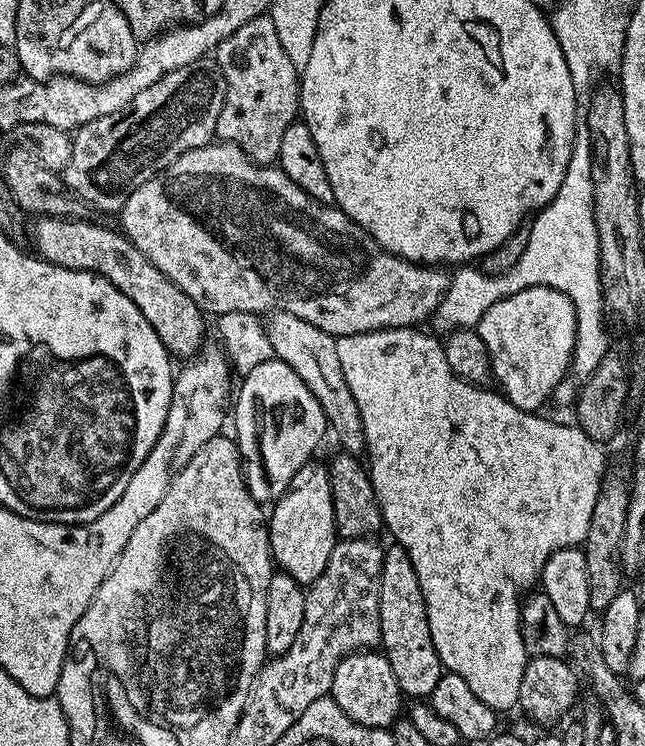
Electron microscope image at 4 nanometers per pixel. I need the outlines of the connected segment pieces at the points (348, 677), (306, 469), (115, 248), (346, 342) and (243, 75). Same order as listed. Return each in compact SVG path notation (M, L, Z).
M380 650L351 652L345 660L338 662L330 698L338 706L342 706L351 720L367 728L391 729L401 715L402 693L398 678L394 678L394 670L390 670L390 662Z
M309 462L304 464L302 470L298 470L298 474L294 474L288 489L281 496L275 497L273 504L276 505L273 506L272 512L270 508L270 515L266 520L268 541L270 542L270 550L272 551L275 567L279 571L290 574L290 578L294 578L299 584L305 586L312 585L322 574L322 570L326 570L326 562L330 562L330 554L338 542L328 469L323 463L316 463Z
M37 215L32 224L35 255L54 266L75 272L93 272L95 276L106 278L119 292L126 294L126 298L130 298L138 310L142 310L142 318L154 326L154 334L158 334L167 352L173 357L196 356L205 343L205 313L193 300L186 298L186 294L182 294L182 290L178 290L178 286L174 286L174 282L170 282L170 278L166 278L158 266L149 262L146 254L130 243L123 231L115 227L107 228L104 224L91 224L84 219Z
M413 326L341 336L336 342L338 358L342 362L342 374L346 374L350 394L354 394L354 402L358 402L358 414L362 414L366 460L370 465L372 485L384 519L384 528L393 536L391 539L402 545L406 554L410 554L414 574L418 574L418 586L422 586L434 650L447 671L458 674L458 678L466 681L470 690L474 690L474 694L478 694L486 706L490 706L497 714L504 714L507 708L515 709L519 705L522 674L530 659L524 649L520 629L521 597L537 587L552 552L577 547L586 538L586 530L590 530L590 514L594 514L594 502L606 475L604 452L600 449L603 447L575 423L559 424L556 420L547 420L544 414L523 412L499 391L487 392L487 387L464 381L446 362L443 343L435 335L420 331L424 330Z
M271 15L254 18L242 30L234 30L216 49L214 59L226 82L226 98L222 114L218 114L216 136L236 144L255 164L275 165L280 159L286 126L298 120L300 78L297 68L286 58L282 42L278 42Z

